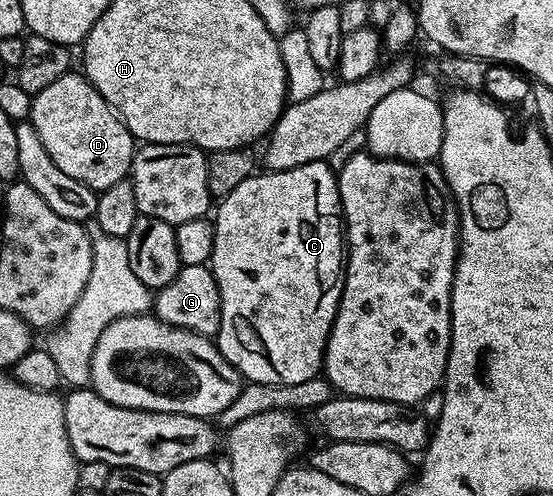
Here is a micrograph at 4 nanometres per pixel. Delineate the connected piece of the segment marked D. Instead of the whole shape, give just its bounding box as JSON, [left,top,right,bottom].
[31,71,135,191]

